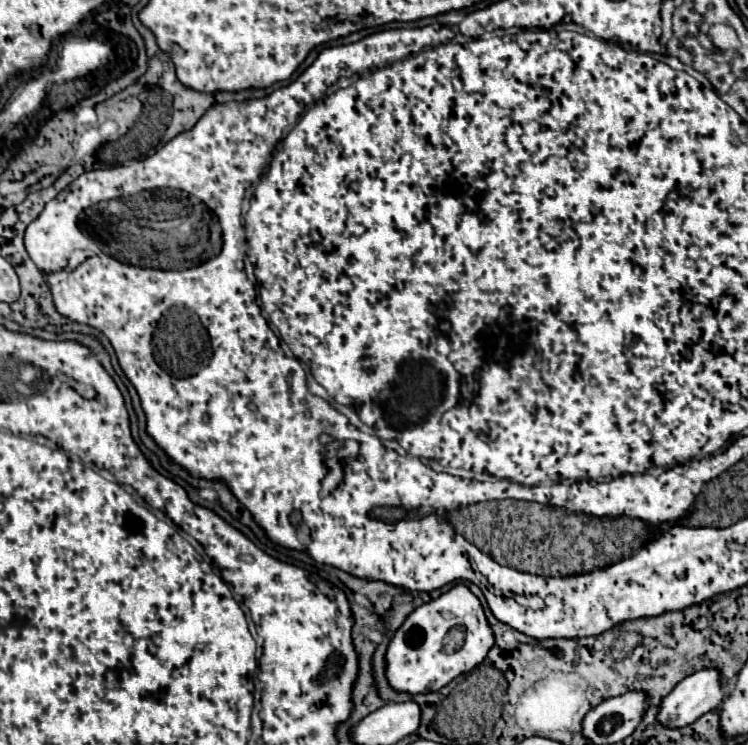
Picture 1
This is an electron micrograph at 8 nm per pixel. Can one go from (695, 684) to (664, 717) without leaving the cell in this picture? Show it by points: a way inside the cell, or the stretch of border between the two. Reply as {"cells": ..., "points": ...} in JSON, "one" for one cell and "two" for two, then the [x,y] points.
{"cells":"one","points":[[664,713]]}

